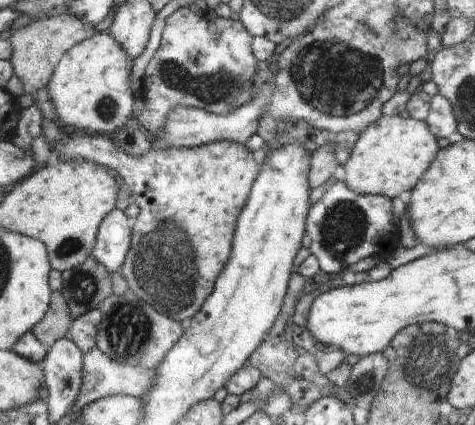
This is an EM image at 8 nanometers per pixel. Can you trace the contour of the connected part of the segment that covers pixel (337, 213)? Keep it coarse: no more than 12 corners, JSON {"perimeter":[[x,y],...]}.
{"perimeter":[[333,183],[306,217],[325,273],[376,257],[393,235],[388,197]]}

